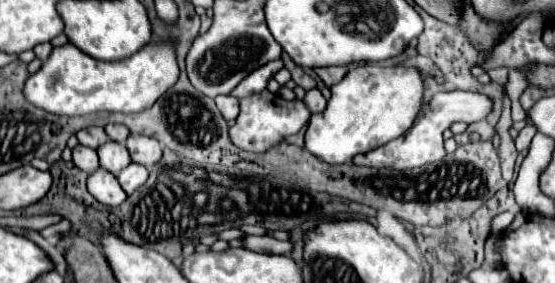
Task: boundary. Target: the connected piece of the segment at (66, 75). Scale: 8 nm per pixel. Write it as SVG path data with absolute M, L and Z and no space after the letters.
M175 40L149 42L137 56L121 60L121 64L109 64L89 58L89 54L77 50L73 44L53 48L43 66L27 80L25 96L39 108L51 114L83 116L89 112L123 112L135 114L151 108L161 94L165 94L179 76L179 64L175 54Z

